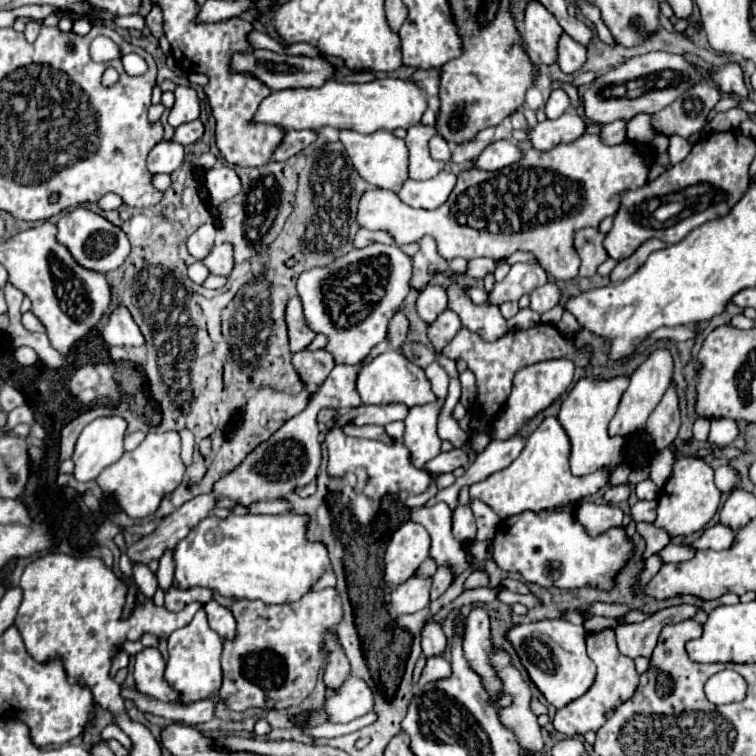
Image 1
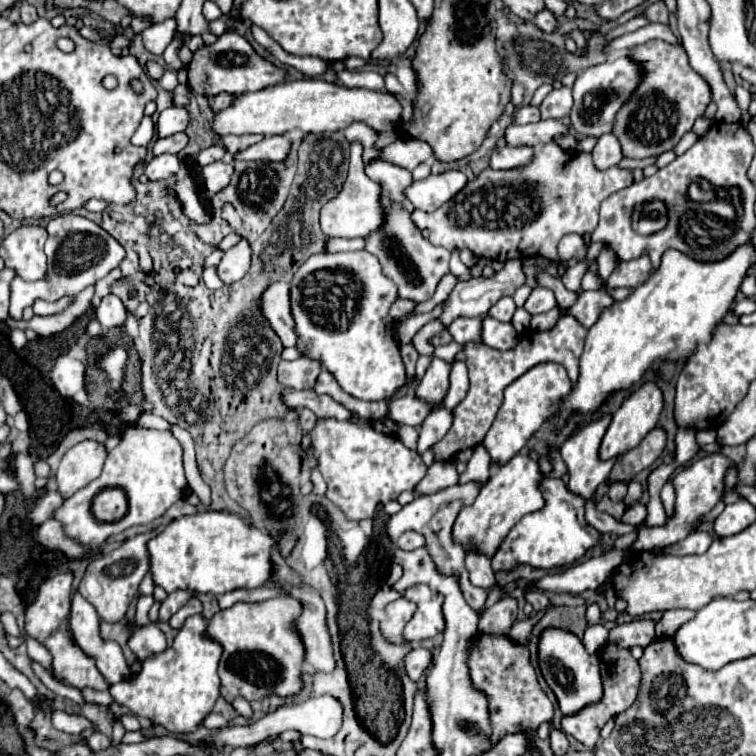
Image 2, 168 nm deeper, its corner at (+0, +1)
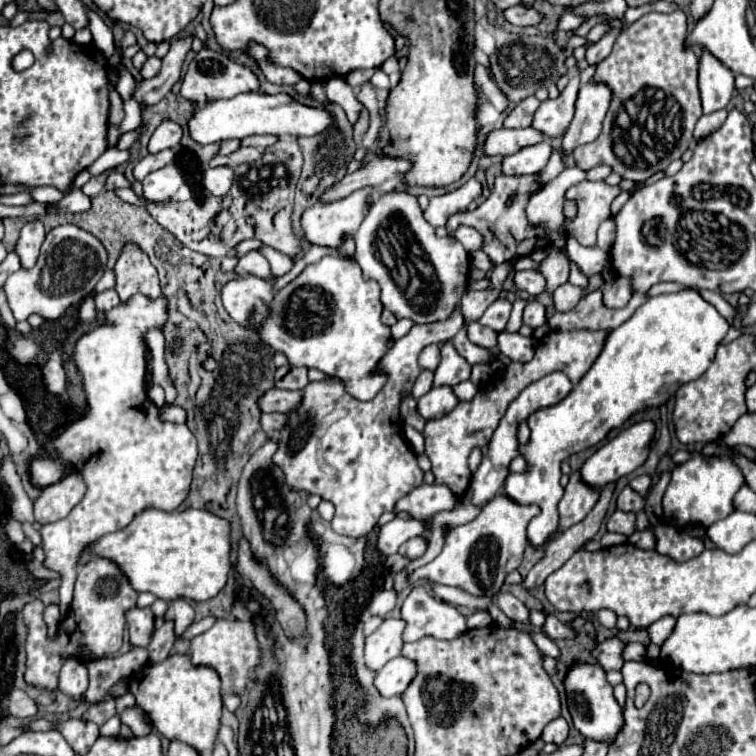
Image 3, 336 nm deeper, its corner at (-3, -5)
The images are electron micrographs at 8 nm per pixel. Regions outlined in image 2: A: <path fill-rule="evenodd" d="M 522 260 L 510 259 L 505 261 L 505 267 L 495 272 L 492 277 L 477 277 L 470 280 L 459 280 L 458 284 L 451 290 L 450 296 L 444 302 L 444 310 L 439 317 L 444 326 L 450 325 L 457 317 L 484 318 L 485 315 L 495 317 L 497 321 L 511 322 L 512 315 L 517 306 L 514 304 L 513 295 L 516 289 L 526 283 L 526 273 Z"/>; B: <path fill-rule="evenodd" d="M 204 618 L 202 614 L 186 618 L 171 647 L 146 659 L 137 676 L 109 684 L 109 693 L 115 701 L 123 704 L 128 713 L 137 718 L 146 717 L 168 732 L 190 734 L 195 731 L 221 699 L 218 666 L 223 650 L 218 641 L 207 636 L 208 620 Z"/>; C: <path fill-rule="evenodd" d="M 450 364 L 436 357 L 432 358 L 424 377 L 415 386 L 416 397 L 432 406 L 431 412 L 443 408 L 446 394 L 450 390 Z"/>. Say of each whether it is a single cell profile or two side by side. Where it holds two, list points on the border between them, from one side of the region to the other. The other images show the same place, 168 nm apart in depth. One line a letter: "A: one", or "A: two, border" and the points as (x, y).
A: two, border (511, 297), (502, 296), (487, 311), (487, 314)
B: one
C: one

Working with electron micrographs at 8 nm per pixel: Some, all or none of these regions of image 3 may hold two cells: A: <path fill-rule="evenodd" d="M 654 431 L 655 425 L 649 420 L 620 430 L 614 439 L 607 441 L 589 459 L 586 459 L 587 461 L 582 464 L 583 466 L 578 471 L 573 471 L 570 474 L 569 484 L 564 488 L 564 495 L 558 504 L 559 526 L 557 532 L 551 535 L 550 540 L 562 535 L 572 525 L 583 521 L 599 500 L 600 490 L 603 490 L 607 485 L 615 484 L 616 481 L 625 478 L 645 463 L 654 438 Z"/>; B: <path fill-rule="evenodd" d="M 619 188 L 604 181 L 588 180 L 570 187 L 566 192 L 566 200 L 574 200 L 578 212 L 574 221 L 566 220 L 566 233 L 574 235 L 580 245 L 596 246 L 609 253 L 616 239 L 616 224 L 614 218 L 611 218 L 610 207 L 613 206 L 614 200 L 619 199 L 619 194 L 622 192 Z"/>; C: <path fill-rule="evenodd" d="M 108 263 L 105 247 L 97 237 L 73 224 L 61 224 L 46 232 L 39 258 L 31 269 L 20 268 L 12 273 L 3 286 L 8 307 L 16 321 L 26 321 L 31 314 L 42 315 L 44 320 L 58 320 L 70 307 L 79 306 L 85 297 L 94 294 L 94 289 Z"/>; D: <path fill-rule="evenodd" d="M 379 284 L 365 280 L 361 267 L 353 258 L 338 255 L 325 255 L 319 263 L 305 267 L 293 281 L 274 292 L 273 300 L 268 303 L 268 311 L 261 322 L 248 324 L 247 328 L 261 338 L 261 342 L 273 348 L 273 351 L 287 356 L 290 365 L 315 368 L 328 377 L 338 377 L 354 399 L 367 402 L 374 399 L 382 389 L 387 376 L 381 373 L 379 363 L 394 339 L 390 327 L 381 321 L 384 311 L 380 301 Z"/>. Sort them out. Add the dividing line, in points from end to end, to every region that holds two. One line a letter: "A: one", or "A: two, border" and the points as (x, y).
A: two, border (578, 471), (578, 478), (584, 484), (596, 487), (599, 490)
B: two, border (610, 218), (606, 218), (598, 226), (595, 233), (596, 245)
C: one
D: one

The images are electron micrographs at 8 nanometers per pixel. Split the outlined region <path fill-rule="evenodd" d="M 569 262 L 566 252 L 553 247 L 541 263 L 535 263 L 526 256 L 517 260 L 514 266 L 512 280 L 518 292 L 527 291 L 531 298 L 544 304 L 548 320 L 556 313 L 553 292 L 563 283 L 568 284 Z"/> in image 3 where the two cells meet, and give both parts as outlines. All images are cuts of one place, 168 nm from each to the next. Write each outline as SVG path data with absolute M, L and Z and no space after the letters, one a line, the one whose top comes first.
M552 248L550 255L547 256L545 260L541 263L535 263L535 261L526 257L521 257L517 260L514 266L514 270L536 270L543 275L545 279L546 286L543 293L534 297L537 301L544 304L546 318L549 320L556 313L554 308L553 292L557 290L557 287L563 285L563 283L568 284L569 277L569 267L570 260L563 250L558 250L558 248Z
M514 270L512 276L513 283L515 283L515 287L519 290L518 292L527 291L531 295L531 298L537 297L545 289L545 279L536 270Z

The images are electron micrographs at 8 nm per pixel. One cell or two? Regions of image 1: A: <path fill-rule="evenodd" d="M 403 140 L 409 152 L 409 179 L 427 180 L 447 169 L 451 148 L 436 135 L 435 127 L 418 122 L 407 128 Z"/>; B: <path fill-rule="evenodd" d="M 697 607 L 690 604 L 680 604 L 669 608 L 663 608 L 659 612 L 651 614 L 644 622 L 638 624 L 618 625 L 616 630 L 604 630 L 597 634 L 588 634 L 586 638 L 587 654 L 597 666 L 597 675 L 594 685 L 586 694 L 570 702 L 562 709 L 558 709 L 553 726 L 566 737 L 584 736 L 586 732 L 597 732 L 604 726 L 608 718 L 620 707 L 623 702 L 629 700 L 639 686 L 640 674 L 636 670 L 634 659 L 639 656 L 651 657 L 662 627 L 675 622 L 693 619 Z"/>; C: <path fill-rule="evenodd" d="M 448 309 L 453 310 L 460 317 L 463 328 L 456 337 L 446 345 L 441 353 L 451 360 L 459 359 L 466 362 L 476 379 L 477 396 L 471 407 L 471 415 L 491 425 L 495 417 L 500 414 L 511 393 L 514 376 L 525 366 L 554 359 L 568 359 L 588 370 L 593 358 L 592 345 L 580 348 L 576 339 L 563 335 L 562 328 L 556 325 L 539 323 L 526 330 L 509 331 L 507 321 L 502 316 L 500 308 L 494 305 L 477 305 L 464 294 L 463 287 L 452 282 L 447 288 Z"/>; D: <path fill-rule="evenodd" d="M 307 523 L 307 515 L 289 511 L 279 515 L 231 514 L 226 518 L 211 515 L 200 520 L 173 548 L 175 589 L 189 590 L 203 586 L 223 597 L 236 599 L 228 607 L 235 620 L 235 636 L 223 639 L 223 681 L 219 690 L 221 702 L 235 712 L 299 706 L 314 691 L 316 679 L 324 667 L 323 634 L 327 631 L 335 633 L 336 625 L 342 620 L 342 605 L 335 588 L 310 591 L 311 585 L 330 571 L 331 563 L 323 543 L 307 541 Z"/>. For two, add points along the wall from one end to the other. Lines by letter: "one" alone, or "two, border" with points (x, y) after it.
A: two, border (435, 135), (427, 143), (429, 153), (435, 159), (442, 160), (446, 164)
B: two, border (614, 631), (617, 649), (623, 655), (633, 659)
C: two, border (463, 327), (465, 326), (486, 341), (494, 341), (508, 332)
D: two, border (309, 591), (297, 599), (277, 603), (265, 603), (257, 599), (236, 599)

